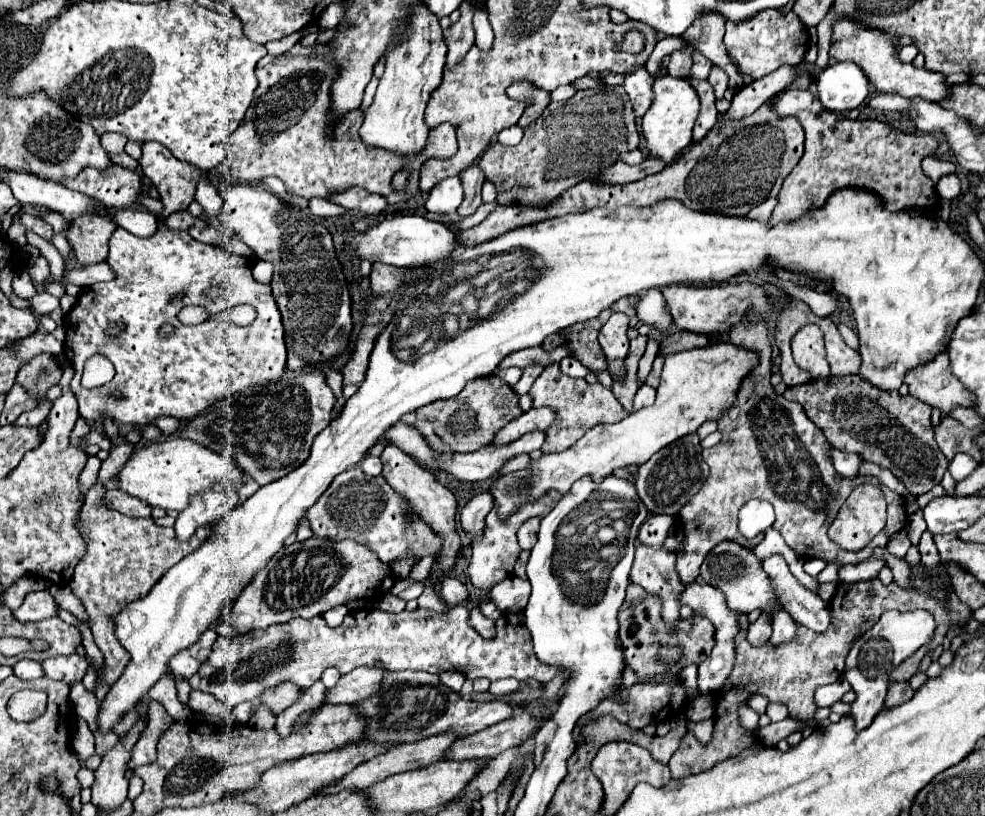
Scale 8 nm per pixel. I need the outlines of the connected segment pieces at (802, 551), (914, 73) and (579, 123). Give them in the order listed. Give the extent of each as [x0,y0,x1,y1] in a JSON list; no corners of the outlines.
[[678,317,906,583],[830,17,950,101],[478,85,640,205]]

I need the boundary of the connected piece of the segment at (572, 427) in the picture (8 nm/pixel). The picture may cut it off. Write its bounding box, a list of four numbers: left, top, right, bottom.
[530,363,628,453]

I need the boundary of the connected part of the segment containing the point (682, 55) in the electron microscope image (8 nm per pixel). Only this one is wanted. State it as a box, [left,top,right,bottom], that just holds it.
[668,43,694,77]

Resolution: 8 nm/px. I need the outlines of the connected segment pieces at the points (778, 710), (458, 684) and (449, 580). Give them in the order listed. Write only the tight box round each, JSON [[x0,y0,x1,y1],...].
[[766,703,788,721],[440,671,466,693],[440,577,470,605]]

